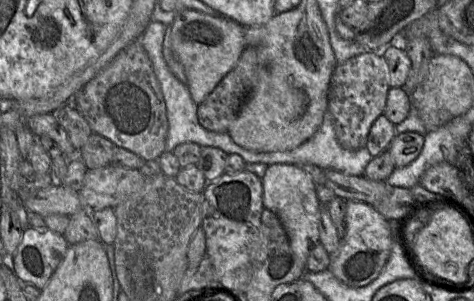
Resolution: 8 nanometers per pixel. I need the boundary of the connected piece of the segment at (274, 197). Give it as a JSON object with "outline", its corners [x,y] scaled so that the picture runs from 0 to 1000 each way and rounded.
{"outline":[[[574,545],[555,585],[555,681],[591,728],[620,847],[646,877],[656,827],[673,804],[677,674],[667,645],[667,611],[656,581],[618,545]]]}

